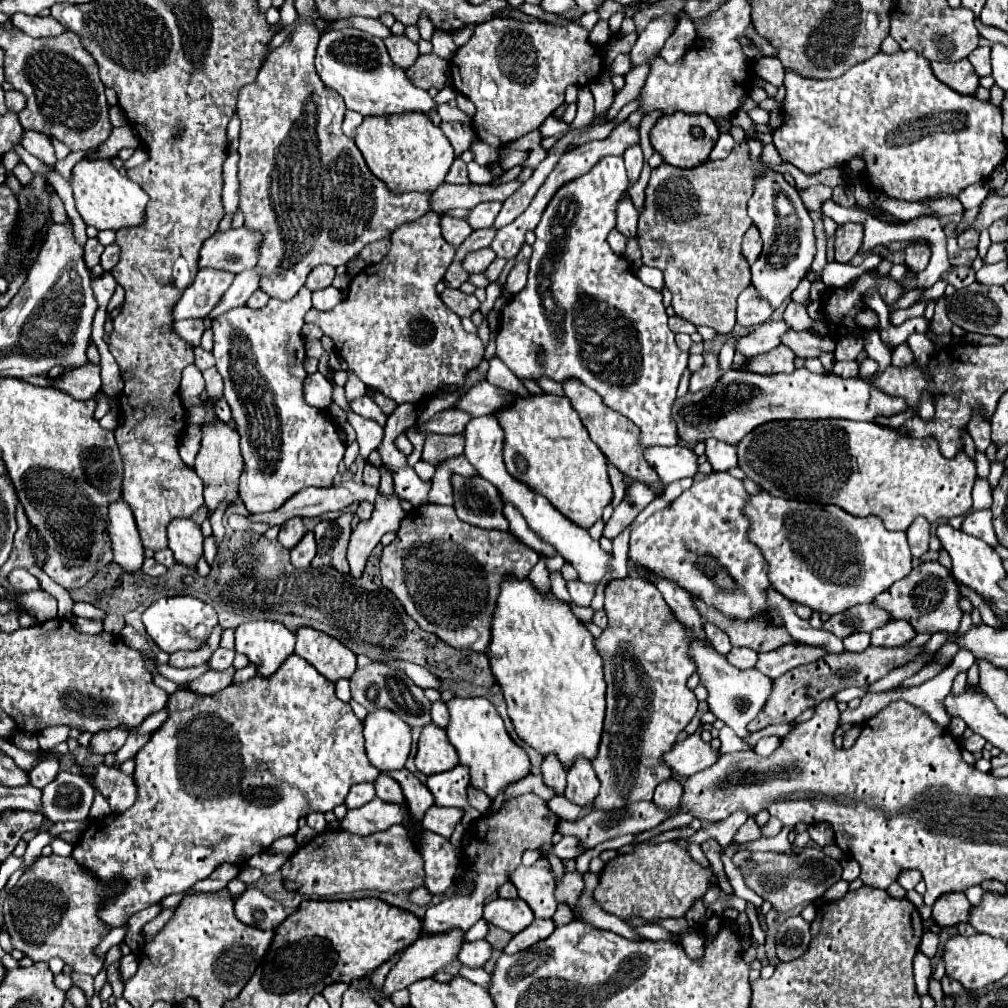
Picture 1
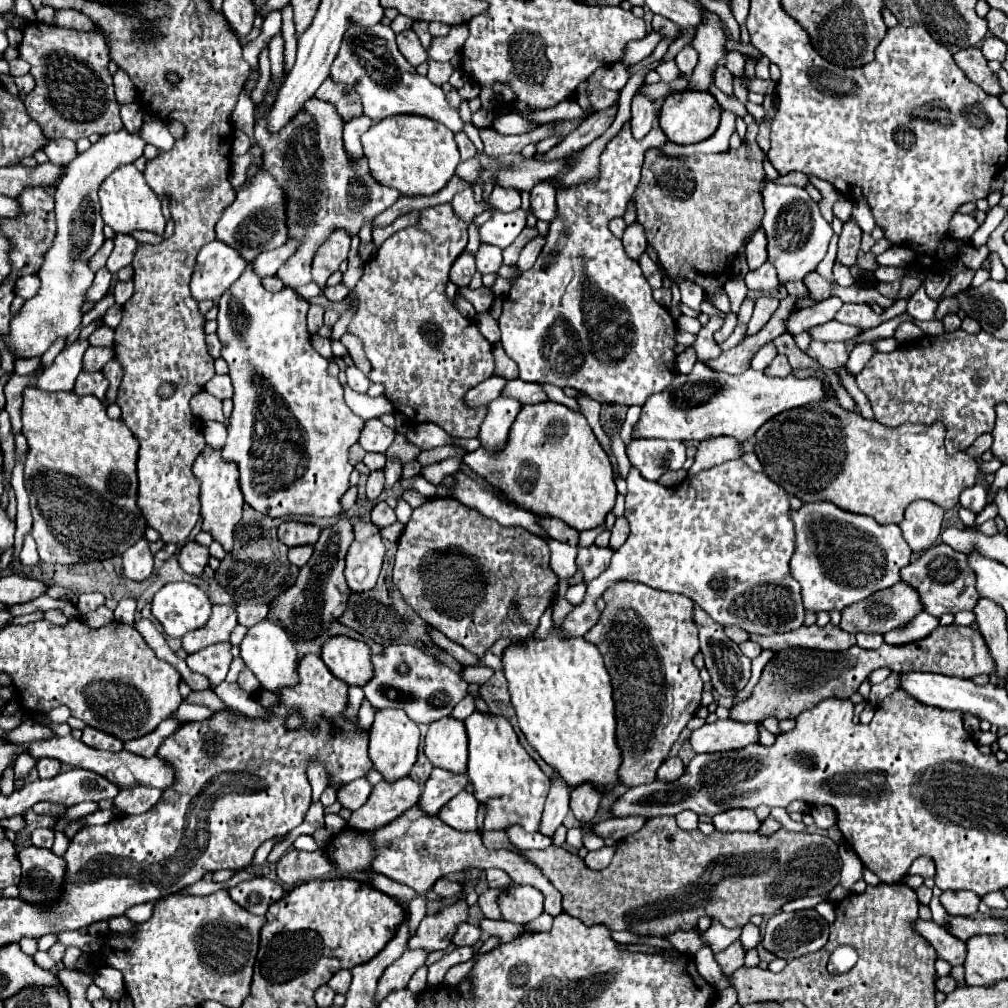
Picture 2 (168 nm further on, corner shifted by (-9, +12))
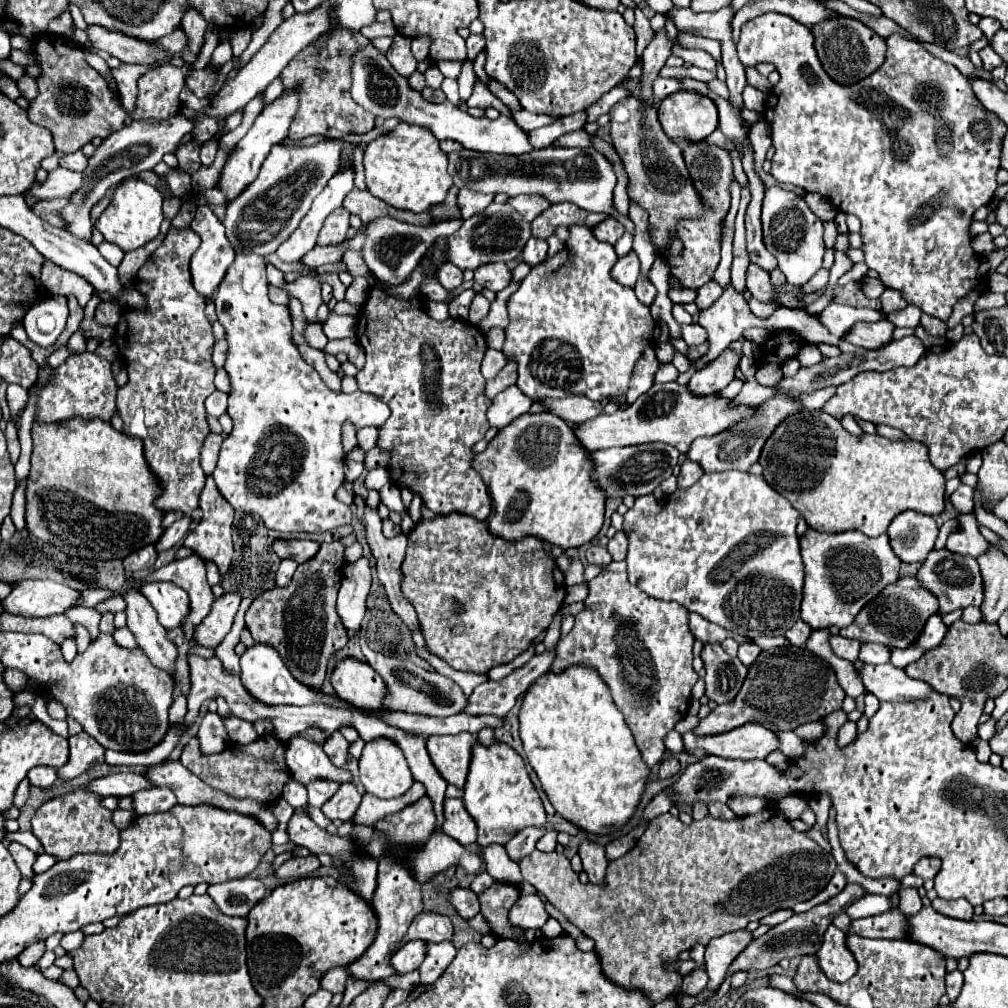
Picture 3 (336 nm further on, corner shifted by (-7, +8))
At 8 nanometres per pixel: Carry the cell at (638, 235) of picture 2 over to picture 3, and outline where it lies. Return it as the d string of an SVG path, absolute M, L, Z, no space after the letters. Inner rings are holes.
M633 251L613 265L613 279L625 287L635 287L637 275L639 275L639 259Z

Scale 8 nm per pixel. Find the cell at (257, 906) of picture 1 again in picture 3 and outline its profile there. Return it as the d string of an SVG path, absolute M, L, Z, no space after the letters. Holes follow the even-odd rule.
M253 877L217 883L207 889L207 895L215 901L221 913L235 917L247 917L249 909L253 909L253 905L261 901L265 893L265 885Z

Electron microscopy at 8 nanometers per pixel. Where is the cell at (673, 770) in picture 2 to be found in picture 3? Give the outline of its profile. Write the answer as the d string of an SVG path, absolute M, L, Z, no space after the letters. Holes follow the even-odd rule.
M667 757L661 761L661 767L659 767L659 779L669 779L673 775L677 775L679 771L679 761L675 757Z

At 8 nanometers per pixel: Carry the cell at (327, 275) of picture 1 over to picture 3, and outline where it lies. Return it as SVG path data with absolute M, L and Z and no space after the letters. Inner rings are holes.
M335 209L323 223L317 245L337 245L345 239L345 233L349 229L349 211L347 209Z

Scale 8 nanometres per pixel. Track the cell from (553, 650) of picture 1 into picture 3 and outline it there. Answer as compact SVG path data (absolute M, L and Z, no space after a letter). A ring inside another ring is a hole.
M581 665L571 667L559 675L545 673L525 693L519 721L519 733L527 761L537 773L551 805L563 819L593 835L607 835L609 831L621 829L629 823L643 797L651 771L645 761L641 761L639 749L623 719L623 713L617 709L617 705L613 705L609 687L605 681L601 681L599 673Z

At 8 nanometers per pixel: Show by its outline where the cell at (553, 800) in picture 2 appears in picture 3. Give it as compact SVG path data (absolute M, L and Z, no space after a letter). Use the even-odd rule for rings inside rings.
M547 827L543 829L523 829L519 831L507 845L505 845L505 851L509 855L509 859L513 859L515 863L521 861L521 857L527 857L533 849L535 849L535 841L547 833Z

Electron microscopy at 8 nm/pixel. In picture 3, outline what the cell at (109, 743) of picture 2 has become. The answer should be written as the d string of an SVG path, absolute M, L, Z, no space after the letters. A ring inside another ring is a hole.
M85 731L69 737L69 761L65 767L57 769L57 777L61 781L71 781L73 777L85 773L89 767L103 763L103 753L105 749Z

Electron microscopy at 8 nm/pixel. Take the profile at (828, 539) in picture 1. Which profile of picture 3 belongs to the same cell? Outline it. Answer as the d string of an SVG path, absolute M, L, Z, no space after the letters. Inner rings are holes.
M807 529L801 537L801 555L805 563L805 587L803 587L803 601L801 601L801 619L811 625L811 629L829 629L829 627L847 627L855 619L855 615L863 609L867 601L877 597L883 587L899 579L899 565L901 561L893 553L887 535L879 537L865 537L857 531L845 533L819 533L815 529Z

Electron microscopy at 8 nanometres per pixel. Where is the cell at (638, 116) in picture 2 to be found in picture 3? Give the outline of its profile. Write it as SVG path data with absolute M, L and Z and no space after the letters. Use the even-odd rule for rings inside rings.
M665 29L657 31L655 37L651 39L651 43L647 45L647 49L643 51L643 75L641 75L641 85L643 85L643 101L645 105L653 105L649 99L653 95L651 91L651 81L659 75L661 67L665 65L667 57L671 55L671 47L673 47L673 41L669 41Z

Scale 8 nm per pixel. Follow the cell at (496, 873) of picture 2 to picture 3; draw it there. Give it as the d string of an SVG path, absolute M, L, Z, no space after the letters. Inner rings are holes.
M481 871L475 879L473 879L473 883L471 883L471 891L475 891L475 893L481 893L481 891L485 891L485 889L489 889L491 885L493 885L493 877L487 873L487 871Z

